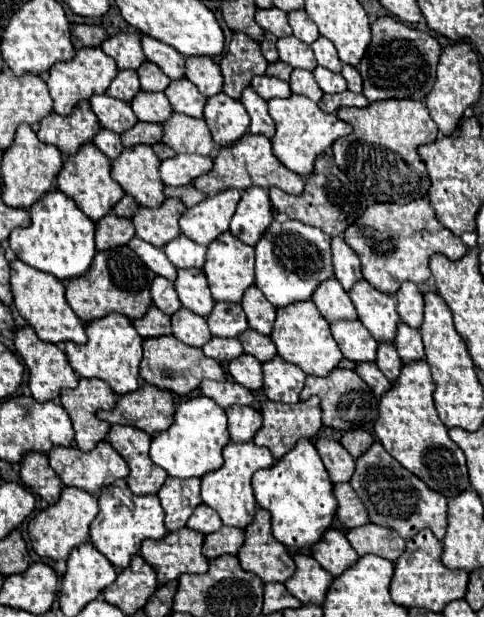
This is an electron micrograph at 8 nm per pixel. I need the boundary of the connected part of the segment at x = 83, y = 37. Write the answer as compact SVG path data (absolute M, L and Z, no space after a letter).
M72 24L72 44L74 48L84 46L100 46L102 40L106 40L108 34L102 26L96 24Z

